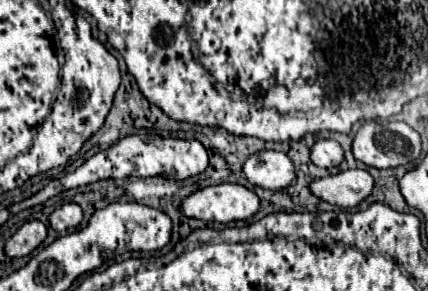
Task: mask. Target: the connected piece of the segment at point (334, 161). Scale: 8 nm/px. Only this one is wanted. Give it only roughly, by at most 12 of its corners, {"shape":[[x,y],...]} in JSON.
{"shape":[[316,139],[310,159],[318,167],[336,167],[342,147],[332,139]]}

